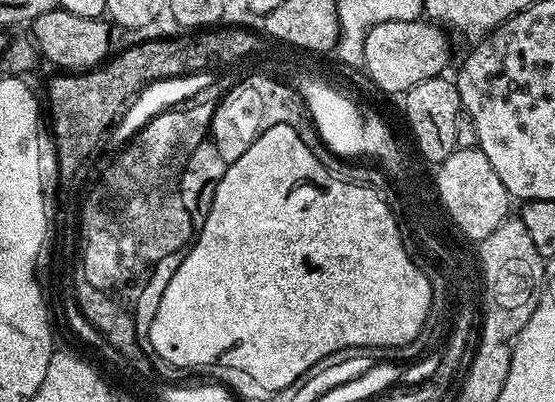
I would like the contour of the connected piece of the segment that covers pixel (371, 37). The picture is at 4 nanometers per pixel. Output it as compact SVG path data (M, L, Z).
M417 19L389 21L368 30L364 40L364 69L376 86L389 94L404 94L425 79L440 77L449 62L446 31L436 23Z

